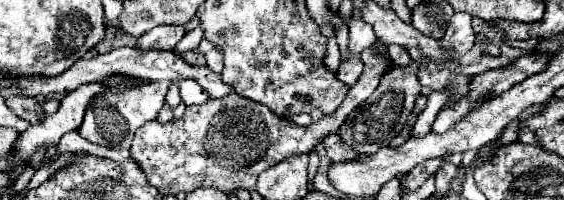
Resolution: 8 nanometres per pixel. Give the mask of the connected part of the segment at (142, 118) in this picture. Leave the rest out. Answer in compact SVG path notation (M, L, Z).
M109 76L103 80L103 84L107 84L107 88L111 88L111 84L127 84L127 92L119 92L119 96L115 96L115 92L101 92L99 96L95 96L95 100L91 100L91 104L87 106L83 124L79 126L77 132L93 144L129 150L135 130L143 126L145 122L157 118L159 110L165 104L165 94L171 82L169 80L161 80L161 82L139 80L137 84L133 84L127 76Z

